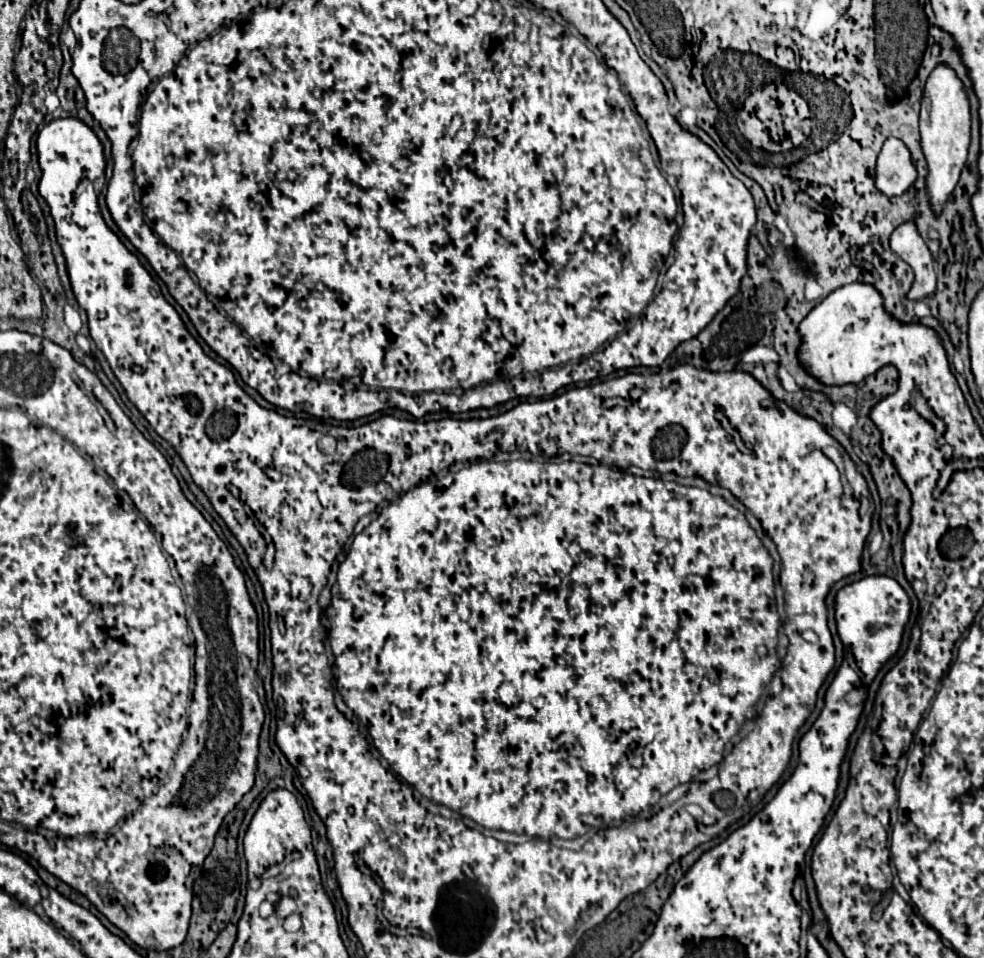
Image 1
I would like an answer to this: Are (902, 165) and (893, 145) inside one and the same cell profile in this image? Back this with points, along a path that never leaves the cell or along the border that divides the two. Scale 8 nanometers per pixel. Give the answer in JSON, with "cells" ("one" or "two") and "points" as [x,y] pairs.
{"cells":"one","points":[[890,158]]}

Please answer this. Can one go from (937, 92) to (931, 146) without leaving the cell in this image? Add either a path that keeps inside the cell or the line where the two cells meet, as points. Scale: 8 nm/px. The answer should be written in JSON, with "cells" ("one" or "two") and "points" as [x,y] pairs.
{"cells":"one","points":[[931,136]]}

